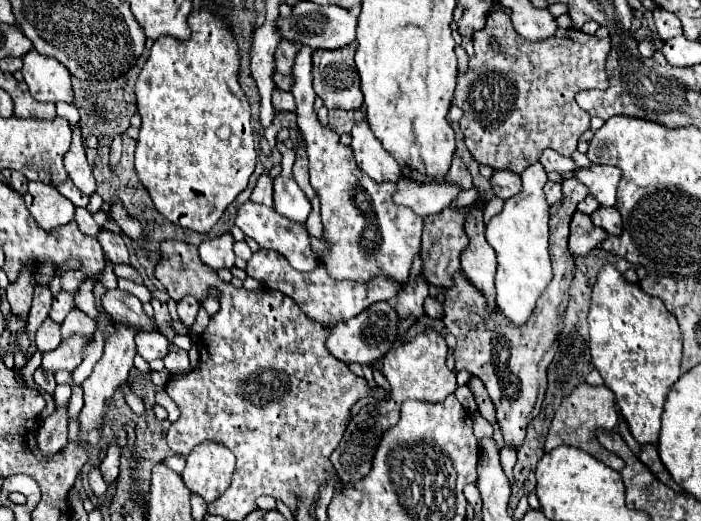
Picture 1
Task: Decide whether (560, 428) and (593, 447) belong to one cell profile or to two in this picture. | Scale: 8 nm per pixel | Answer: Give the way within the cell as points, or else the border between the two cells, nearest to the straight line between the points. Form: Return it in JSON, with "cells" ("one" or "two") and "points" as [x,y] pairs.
{"cells":"one","points":[[575,439]]}

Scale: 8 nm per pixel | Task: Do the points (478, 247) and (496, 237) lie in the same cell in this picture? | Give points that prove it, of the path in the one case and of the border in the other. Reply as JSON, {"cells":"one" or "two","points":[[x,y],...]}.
{"cells":"two","points":[[486,224],[485,237],[487,238],[487,243],[495,250],[497,258],[497,270],[494,278],[496,306]]}

